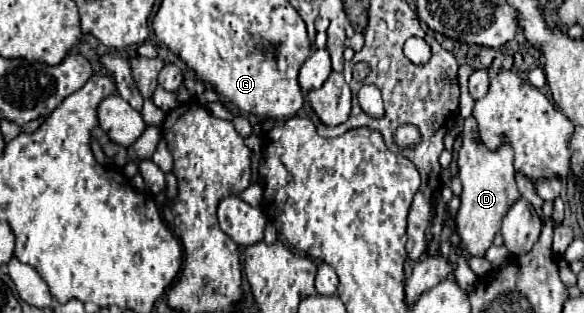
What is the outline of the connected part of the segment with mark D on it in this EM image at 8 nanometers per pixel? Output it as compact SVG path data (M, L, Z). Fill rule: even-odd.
M476 119L464 121L462 131L462 147L458 155L460 167L460 181L462 181L462 205L456 213L454 229L460 235L460 249L474 257L484 257L488 247L492 245L494 235L500 231L500 221L504 213L520 199L516 181L514 181L514 167L512 167L512 149L508 145L500 147L498 151L488 151L484 143L476 141L478 137L478 123Z

